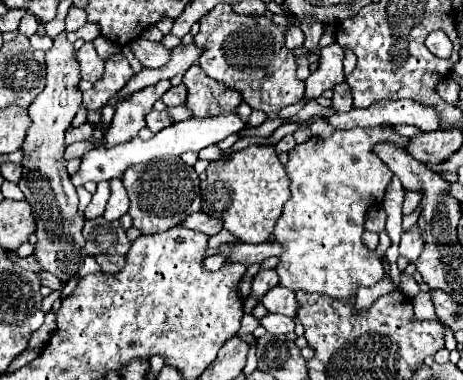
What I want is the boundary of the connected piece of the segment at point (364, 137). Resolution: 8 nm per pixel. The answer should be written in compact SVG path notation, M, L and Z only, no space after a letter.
M370 126L336 130L330 138L310 138L288 152L286 172L290 178L290 200L284 204L282 216L276 222L274 238L282 246L282 256L274 268L280 276L280 284L298 292L316 292L332 296L338 300L348 300L356 296L360 286L374 286L384 278L384 266L380 256L362 242L364 234L364 214L372 206L380 206L386 188L392 180L392 170L378 158L374 146L380 142L394 142L398 148L406 148L410 138L400 136L392 126Z

